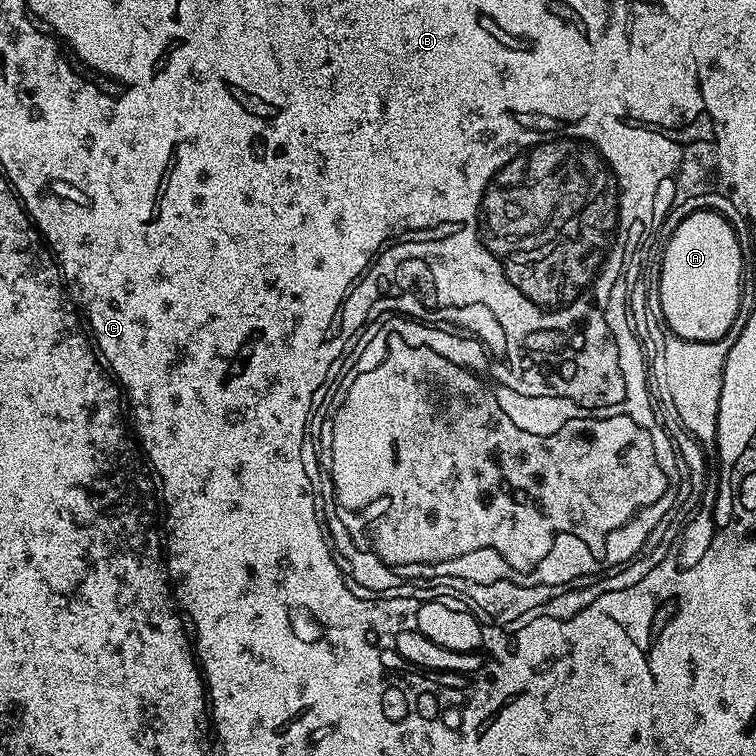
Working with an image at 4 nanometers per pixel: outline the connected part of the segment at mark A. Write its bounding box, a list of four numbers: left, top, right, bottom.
[664,216,740,340]

